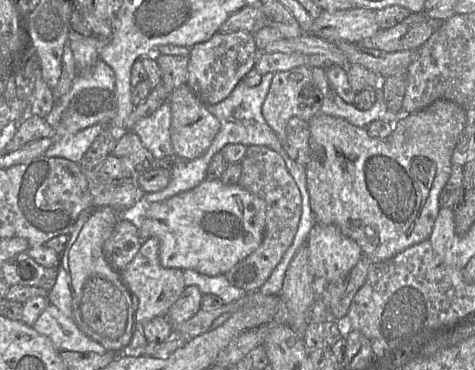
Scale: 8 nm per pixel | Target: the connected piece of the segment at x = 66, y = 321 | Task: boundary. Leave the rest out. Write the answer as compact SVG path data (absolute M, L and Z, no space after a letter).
M48 304L32 325L39 334L47 336L58 351L95 352L104 354L107 349L87 337L72 317L64 315L56 306Z

